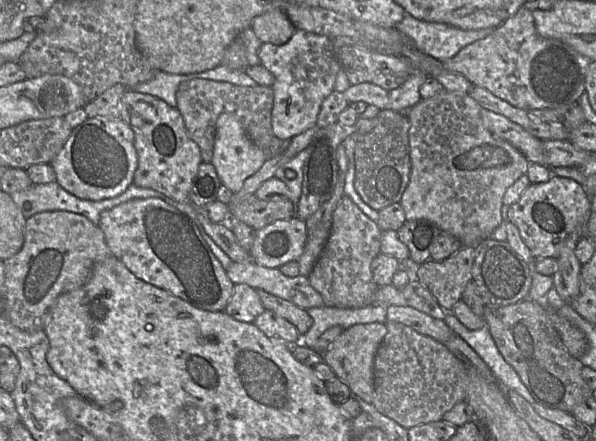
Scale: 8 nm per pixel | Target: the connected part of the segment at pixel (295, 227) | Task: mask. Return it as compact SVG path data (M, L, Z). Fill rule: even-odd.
M293 216L259 229L248 252L259 265L279 268L299 259L306 240L306 221Z

